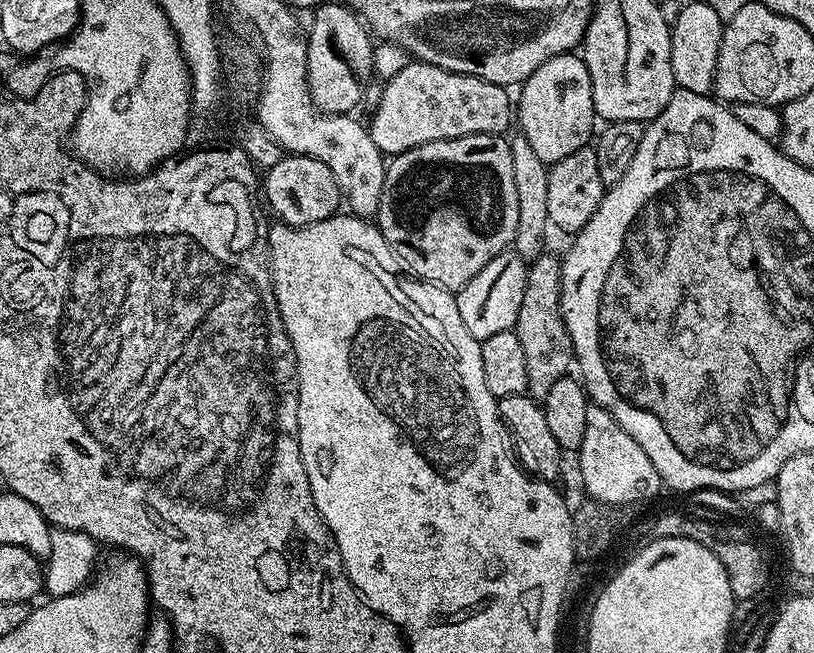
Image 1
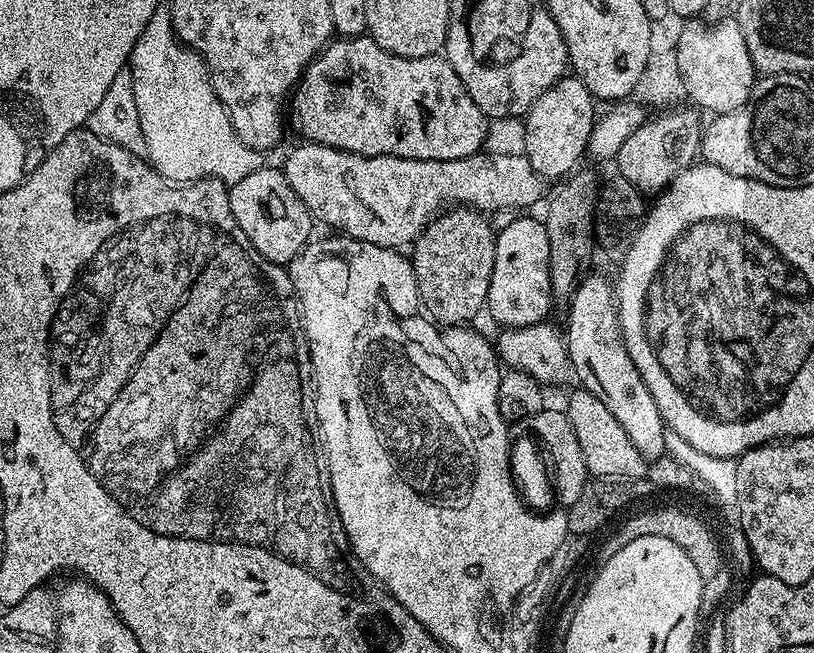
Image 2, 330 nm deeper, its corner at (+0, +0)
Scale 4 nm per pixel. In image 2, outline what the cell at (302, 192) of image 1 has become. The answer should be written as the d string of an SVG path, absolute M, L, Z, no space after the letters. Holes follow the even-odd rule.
M262 166L254 170L254 174L246 174L242 182L229 187L228 197L235 227L240 227L241 234L245 236L241 237L275 266L291 264L292 259L300 255L313 239L314 218L298 194L290 190L290 182L286 182L279 167Z

